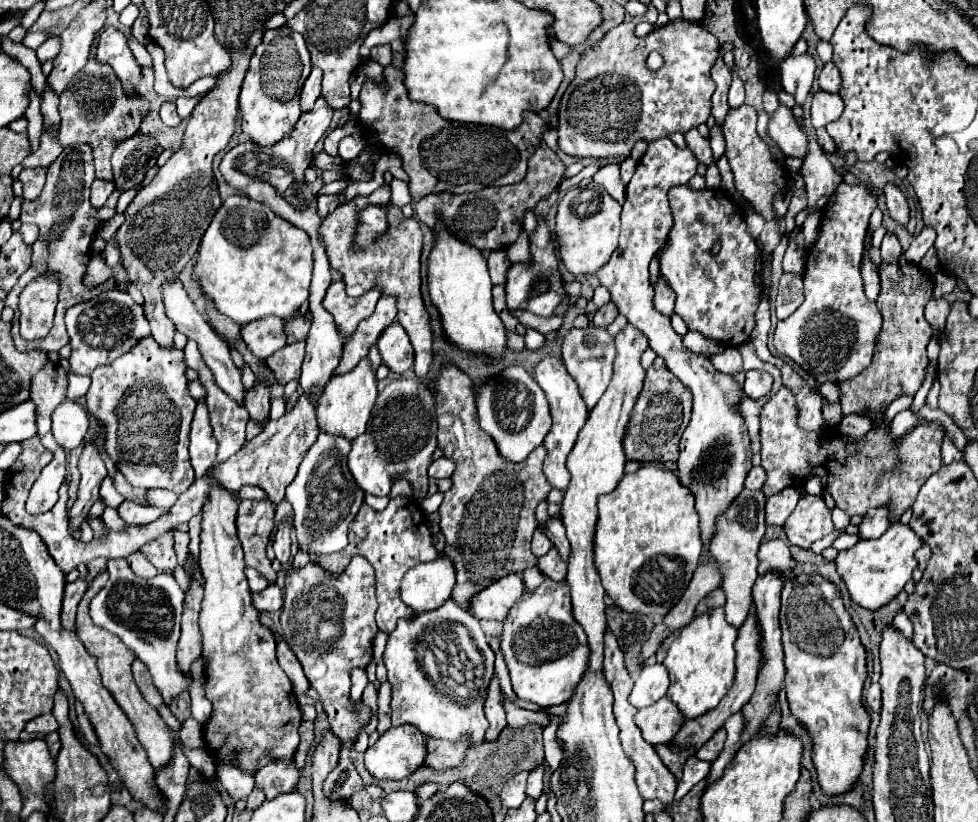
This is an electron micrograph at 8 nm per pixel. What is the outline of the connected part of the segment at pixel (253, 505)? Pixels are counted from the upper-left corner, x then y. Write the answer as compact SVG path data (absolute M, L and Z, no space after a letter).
M269 499L244 500L238 506L238 538L246 554L246 566L256 568L268 582L276 580L276 572L266 558L266 546L275 526L276 505Z

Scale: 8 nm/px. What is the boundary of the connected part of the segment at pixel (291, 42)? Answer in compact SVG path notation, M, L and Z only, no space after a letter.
M286 26L264 34L262 44L254 50L240 92L240 128L254 144L264 148L282 140L282 136L290 136L290 128L294 128L302 114L300 90L310 74L310 68L310 54L302 36Z

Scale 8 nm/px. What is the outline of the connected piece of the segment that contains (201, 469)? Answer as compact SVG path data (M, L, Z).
M204 400L196 402L192 432L190 432L190 460L196 472L196 478L202 478L216 464L216 440L212 436L210 418Z

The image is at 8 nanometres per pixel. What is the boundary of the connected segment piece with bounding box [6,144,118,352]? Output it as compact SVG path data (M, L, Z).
M78 144L78 146L70 146L64 148L62 154L50 164L48 168L48 178L46 178L46 186L40 194L40 198L36 198L34 202L22 202L22 212L20 212L20 220L22 222L30 222L36 224L40 228L40 236L38 240L32 244L32 266L30 270L26 270L22 274L22 278L18 280L18 284L14 286L14 290L8 292L6 298L6 306L12 306L14 312L18 314L18 294L22 292L22 288L34 280L40 274L46 272L56 272L60 278L60 302L58 302L58 310L56 310L56 318L54 318L54 326L50 330L50 334L46 338L40 340L24 340L20 336L18 330L12 328L12 336L14 336L14 344L20 352L32 352L32 350L42 350L42 352L58 352L64 344L68 344L68 334L66 334L66 326L64 326L64 312L80 302L86 302L90 298L94 298L98 292L102 292L102 286L86 286L84 284L84 276L86 276L86 266L90 260L90 242L96 236L100 226L100 218L108 220L116 214L116 200L118 194L108 196L104 208L92 208L90 204L90 184L94 180L94 154L92 148L88 144Z

